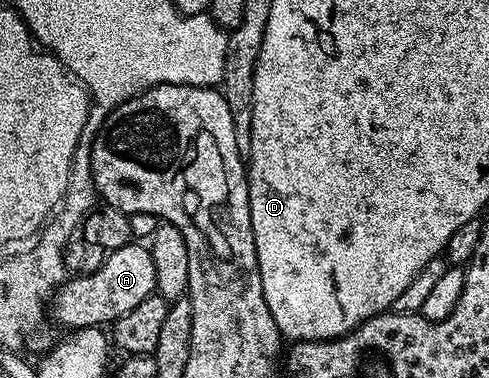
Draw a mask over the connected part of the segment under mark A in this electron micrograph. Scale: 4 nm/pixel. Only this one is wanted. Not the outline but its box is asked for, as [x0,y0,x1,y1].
[51,242,157,330]

